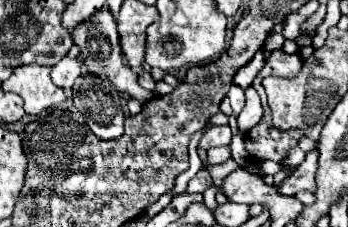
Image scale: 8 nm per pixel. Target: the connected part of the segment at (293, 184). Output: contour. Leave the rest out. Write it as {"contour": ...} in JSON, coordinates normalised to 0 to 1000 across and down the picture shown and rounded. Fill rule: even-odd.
{"contour":[[[891,661],[879,670],[879,705],[805,811],[793,819],[793,837],[816,863],[845,863],[862,837],[908,837],[908,802],[902,802],[902,767],[914,740],[914,670]]]}

